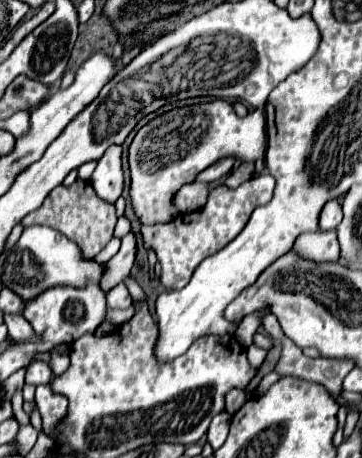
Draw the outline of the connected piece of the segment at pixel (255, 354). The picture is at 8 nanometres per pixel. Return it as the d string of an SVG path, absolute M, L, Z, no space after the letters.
M251 345L251 347L247 349L247 359L249 359L249 365L251 365L253 369L259 369L259 363L263 363L265 355L267 355L267 351L265 351L265 349L259 349L257 345Z

